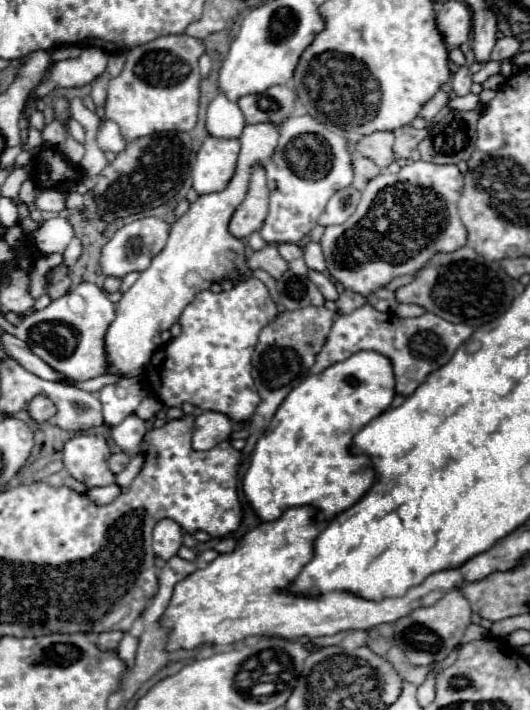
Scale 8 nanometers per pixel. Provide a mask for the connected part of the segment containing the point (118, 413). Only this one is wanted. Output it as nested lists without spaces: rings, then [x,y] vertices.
[[[124,378],[116,384],[104,386],[100,390],[104,426],[108,426],[108,428],[116,426],[126,416],[136,412],[138,404],[144,396],[148,396],[148,392],[140,388],[140,378]]]

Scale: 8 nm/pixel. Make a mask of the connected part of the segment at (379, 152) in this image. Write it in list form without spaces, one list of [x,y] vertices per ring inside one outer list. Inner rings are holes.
[[[372,132],[362,140],[358,140],[354,150],[364,158],[376,162],[380,168],[386,168],[392,160],[392,144],[394,144],[392,132]]]

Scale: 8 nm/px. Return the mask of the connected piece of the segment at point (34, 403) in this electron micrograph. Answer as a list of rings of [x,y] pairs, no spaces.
[[[34,396],[28,404],[26,404],[26,412],[30,414],[30,418],[38,424],[48,422],[54,416],[54,404],[46,398],[46,396]]]

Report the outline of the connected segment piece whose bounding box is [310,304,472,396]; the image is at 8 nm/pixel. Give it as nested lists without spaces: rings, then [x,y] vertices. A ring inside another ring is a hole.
[[[364,304],[362,308],[351,315],[342,315],[334,320],[330,334],[326,336],[326,342],[322,350],[316,354],[316,364],[312,366],[310,374],[320,374],[328,366],[336,362],[344,362],[358,350],[374,350],[390,358],[394,378],[396,378],[396,394],[410,396],[430,372],[438,370],[438,364],[444,366],[454,350],[468,340],[472,334],[472,328],[466,324],[452,324],[444,318],[438,318],[432,312],[426,312],[418,318],[400,318],[396,314],[378,312],[372,304]],[[438,344],[440,344],[440,358],[438,358]]]

